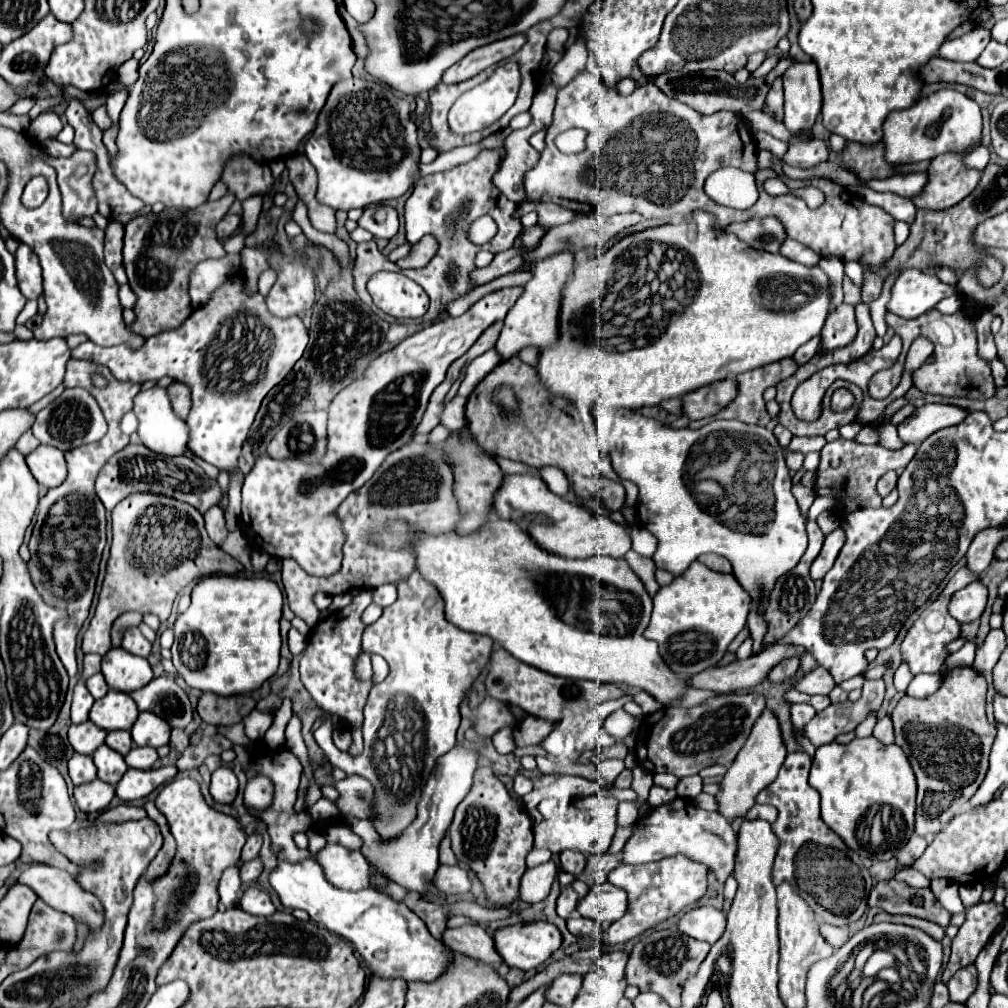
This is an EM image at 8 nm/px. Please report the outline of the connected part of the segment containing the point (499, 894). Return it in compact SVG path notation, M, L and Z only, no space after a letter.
M480 767L476 771L472 791L456 807L448 835L458 861L468 865L478 875L486 891L490 891L490 901L496 907L510 905L518 899L520 879L526 871L526 855L534 845L532 823L526 809L510 797L508 789L490 767Z

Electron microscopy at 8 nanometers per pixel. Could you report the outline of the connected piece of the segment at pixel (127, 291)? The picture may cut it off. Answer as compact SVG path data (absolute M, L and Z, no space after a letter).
M124 284L119 288L118 296L120 303L124 308L132 309L137 301L137 297L129 284Z

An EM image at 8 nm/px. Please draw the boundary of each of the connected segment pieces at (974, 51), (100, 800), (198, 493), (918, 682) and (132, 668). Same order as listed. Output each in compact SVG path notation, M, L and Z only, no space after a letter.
M974 27L966 35L946 41L940 47L938 55L944 59L950 59L950 61L976 61L980 57L980 53L984 51L984 47L990 43L990 39L992 39L990 29Z
M94 779L92 783L74 787L74 799L80 811L98 813L98 811L104 811L114 799L114 787L100 779Z
M130 443L122 451L110 457L110 461L102 467L98 479L96 479L96 493L100 501L104 503L106 511L110 513L122 499L134 493L154 493L172 497L184 503L190 503L200 513L204 513L208 507L216 505L220 501L220 487L214 479L210 479L200 465L196 465L192 459L186 457L162 457L158 453L152 453L142 443Z
M920 673L912 679L910 687L908 687L908 695L912 697L926 697L926 695L932 695L936 689L938 689L938 683L940 683L940 675L934 673L934 675L926 675L926 673Z
M110 649L102 657L102 675L110 689L132 693L150 683L152 667L144 657L136 657L124 649Z

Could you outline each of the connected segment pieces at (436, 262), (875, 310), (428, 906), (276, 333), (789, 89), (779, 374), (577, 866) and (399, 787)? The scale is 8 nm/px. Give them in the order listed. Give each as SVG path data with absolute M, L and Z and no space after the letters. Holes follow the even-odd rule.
M488 149L488 151L482 151L476 159L468 161L464 165L458 165L458 167L454 167L450 171L444 171L444 173L434 173L434 175L426 175L426 177L418 179L418 183L414 185L412 195L408 197L404 207L405 237L408 239L408 243L418 243L428 233L432 233L438 239L440 249L438 249L436 257L426 267L422 267L422 269L400 269L396 263L388 259L385 260L383 254L372 265L370 243L358 245L358 255L356 255L354 273L352 273L354 275L354 289L356 289L358 297L370 309L372 307L376 309L374 313L378 317L382 317L386 321L394 321L372 303L372 297L366 289L366 283L374 273L378 273L378 271L396 271L396 273L402 273L402 275L414 279L430 297L430 309L426 311L426 315L422 319L432 321L440 315L440 311L446 309L446 303L450 299L456 299L458 295L472 289L472 285L468 283L468 271L474 269L474 257L476 257L478 249L488 249L490 253L500 253L500 251L506 251L514 245L516 237L522 233L520 221L512 217L512 213L516 209L516 203L508 201L492 183L492 175L496 173L500 159L502 159L500 149ZM480 215L490 215L498 225L498 233L486 245L476 247L468 241L466 229ZM440 305L442 305L442 309L440 309Z
M894 271L894 273L886 279L880 297L868 305L868 307L870 307L870 315L872 315L872 323L874 323L874 329L876 329L878 337L884 337L884 333L886 333L886 329L888 329L888 325L886 325L886 321L884 321L884 313L886 313L886 305L888 305L888 295L890 295L892 285L896 283L898 275L900 275L900 271Z
M410 893L404 899L404 905L408 905L430 929L430 933L440 939L442 931L446 929L446 917L444 917L444 905L432 903L432 901L424 901L420 895Z
M234 275L220 289L216 289L210 301L204 307L198 307L178 329L148 337L140 349L130 349L128 345L100 347L92 341L84 341L72 349L72 357L92 359L106 365L116 379L144 383L148 379L168 376L192 389L192 409L186 419L190 427L188 449L206 463L230 473L230 505L224 513L229 531L241 525L242 483L236 471L242 445L248 439L248 431L262 399L288 375L308 343L308 331L300 317L274 319L266 309L264 297L260 293L246 295L242 285L244 277ZM222 361L260 361L258 365L264 369L252 385L242 385L242 375L246 371L244 363L240 363L240 369L232 371L232 375L224 375L220 369Z
M794 63L782 75L784 83L784 125L798 133L812 129L822 109L822 85L816 63Z
M788 357L780 359L768 367L758 367L756 371L746 371L738 375L738 397L722 409L712 419L738 419L750 425L768 425L770 415L766 411L766 401L762 397L764 389L778 385L782 379L790 377L792 371L798 371L800 365Z
M562 851L560 853L560 865L564 871L572 875L580 875L586 867L586 855L576 853L576 851Z
M416 571L408 579L398 583L398 599L384 609L382 617L364 629L362 649L366 653L382 655L390 665L390 675L370 691L368 703L364 707L364 751L362 755L350 755L340 751L334 745L334 726L330 721L324 721L324 725L314 731L314 739L334 767L340 767L342 771L346 771L346 775L360 775L372 783L374 799L370 803L370 821L380 839L396 839L416 819L416 807L424 783L428 781L436 765L436 759L456 745L456 731L460 727L458 705L464 699L464 691L472 685L472 681L480 675L482 667L486 667L486 663L490 661L492 645L494 643L490 637L468 633L448 623L444 617L444 601L440 599L438 591Z

